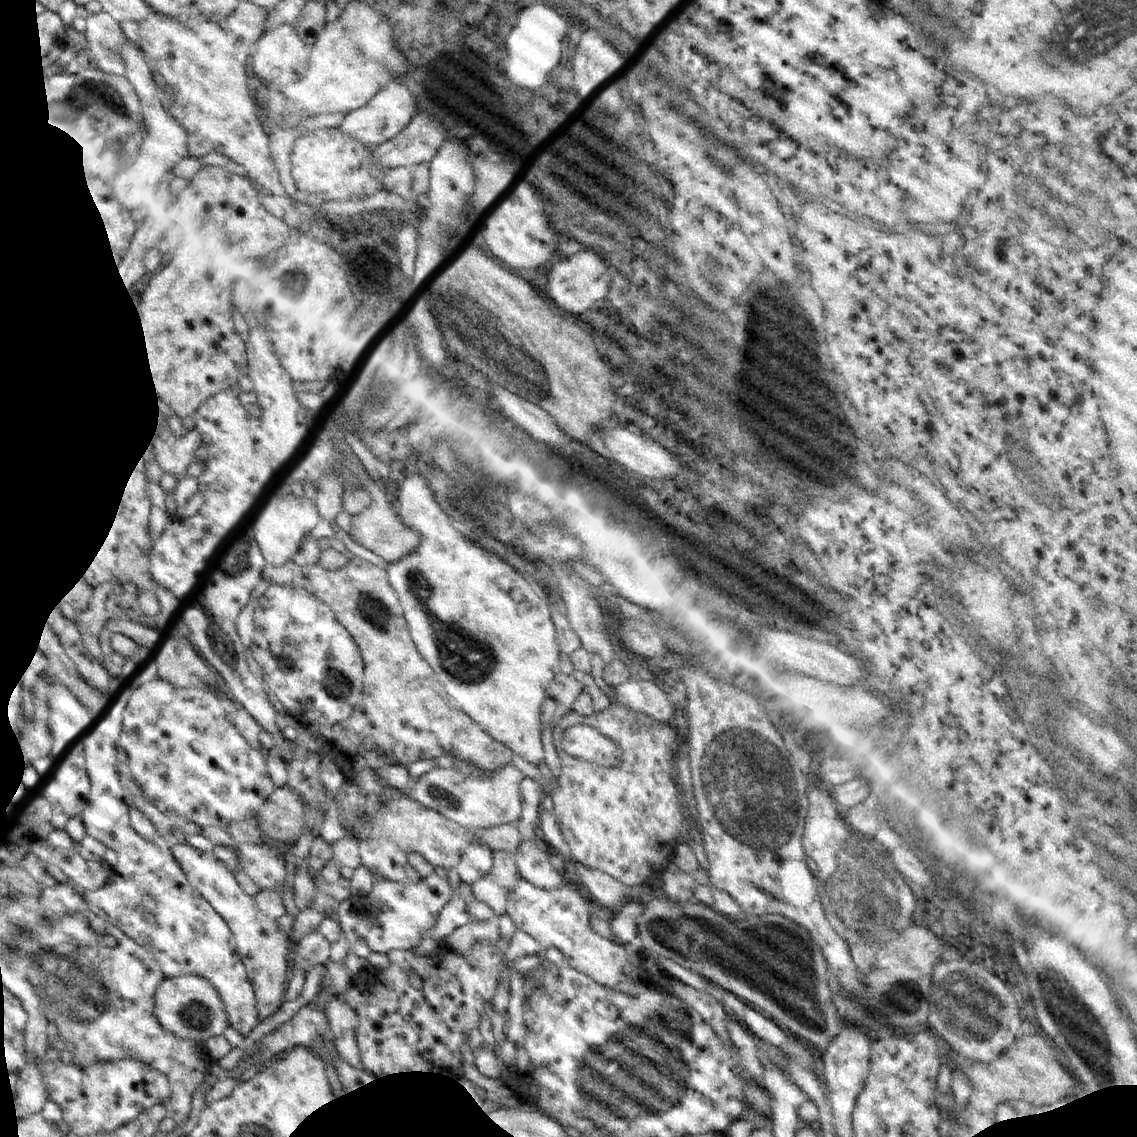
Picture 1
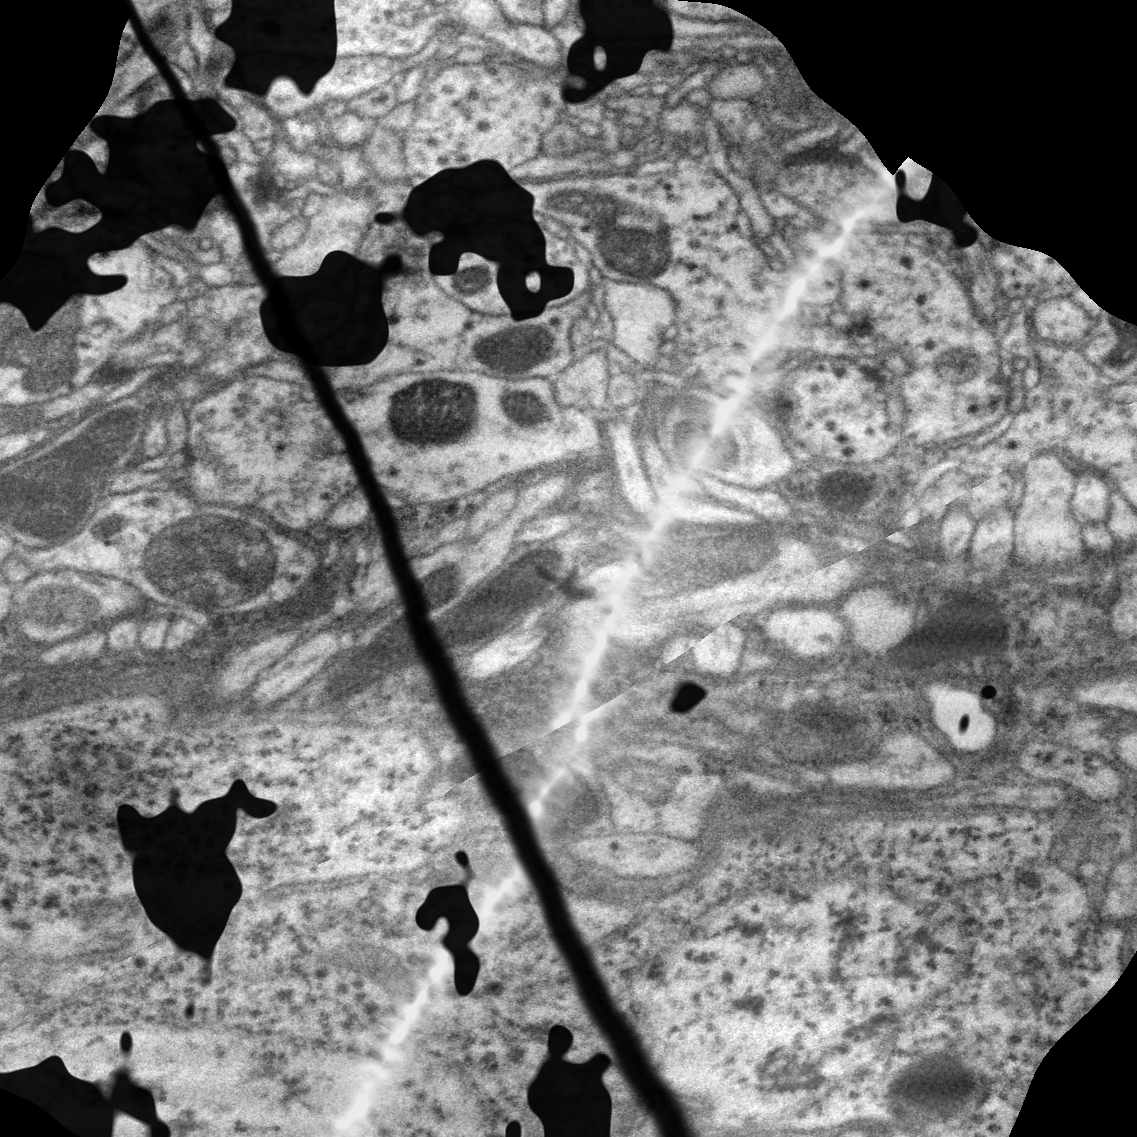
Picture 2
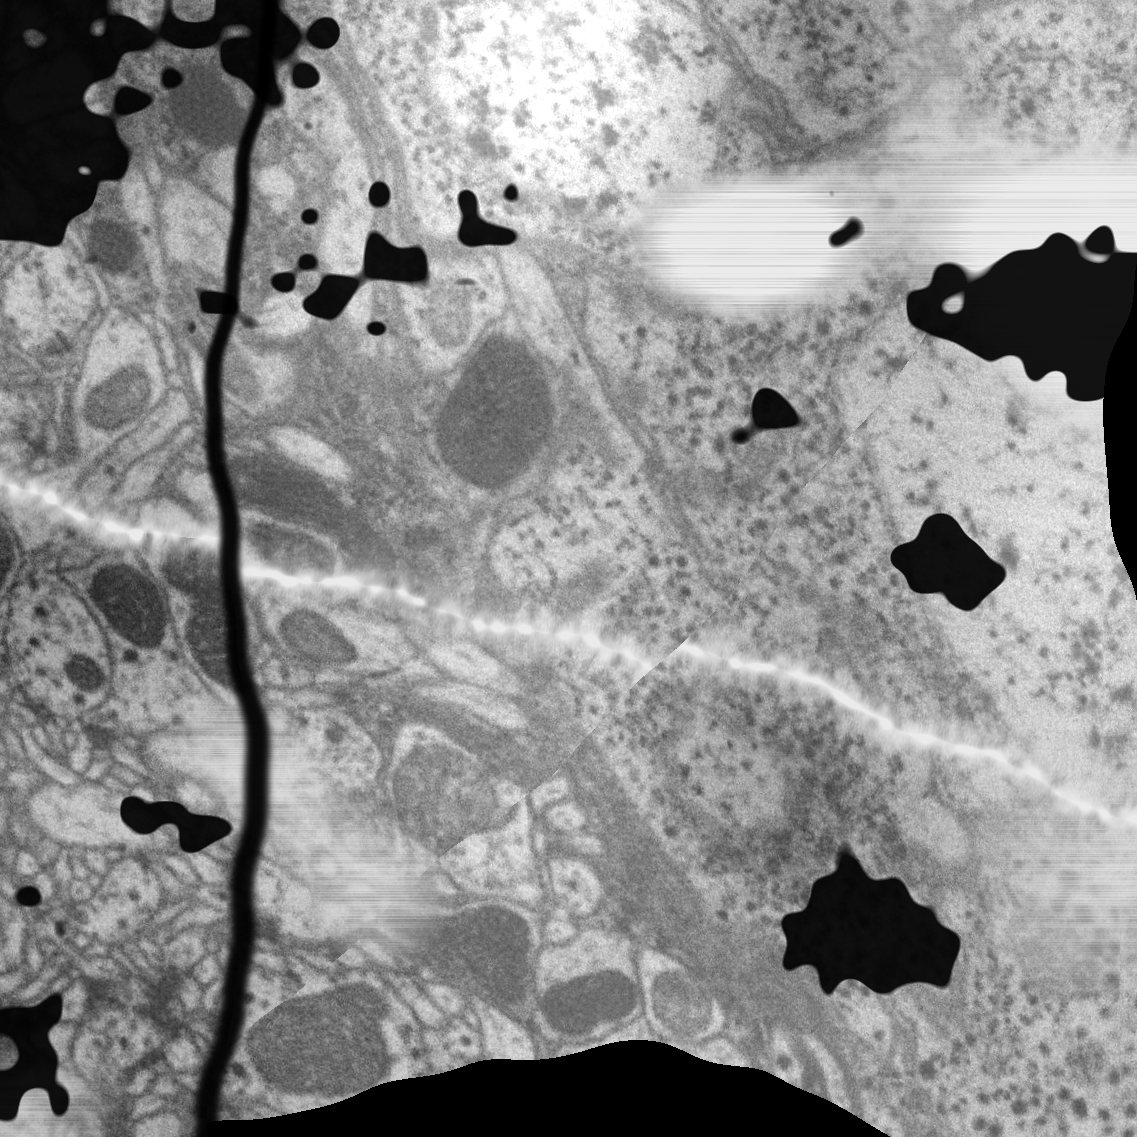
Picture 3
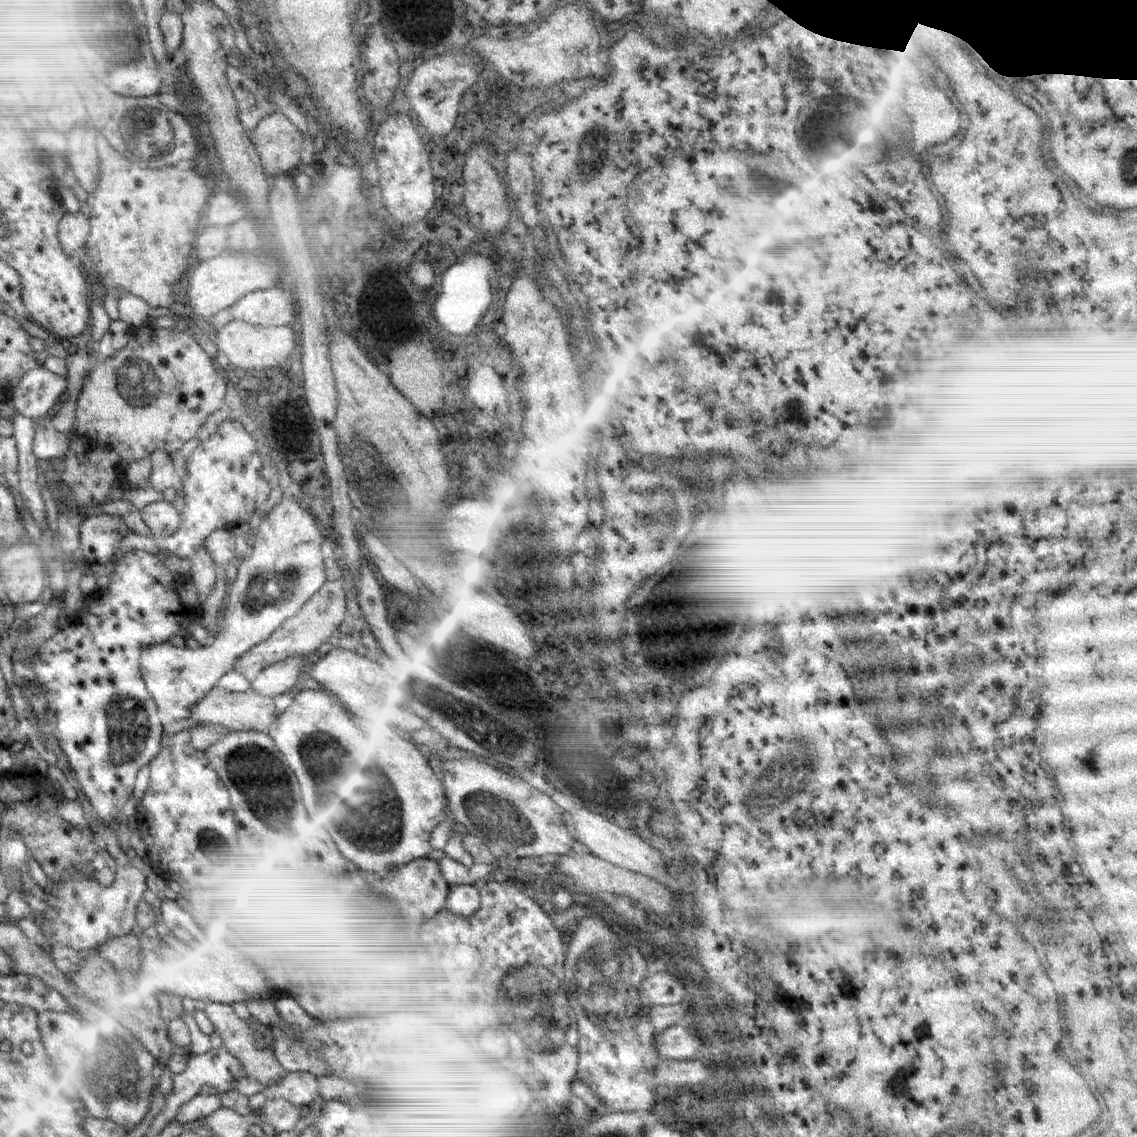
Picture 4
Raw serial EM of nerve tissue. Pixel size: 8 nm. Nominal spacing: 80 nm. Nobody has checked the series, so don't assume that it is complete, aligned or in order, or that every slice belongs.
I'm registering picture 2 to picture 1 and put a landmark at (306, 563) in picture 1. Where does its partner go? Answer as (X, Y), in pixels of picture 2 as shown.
(586, 316)

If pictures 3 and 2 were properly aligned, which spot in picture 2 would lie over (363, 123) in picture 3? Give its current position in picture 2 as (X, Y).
(855, 780)

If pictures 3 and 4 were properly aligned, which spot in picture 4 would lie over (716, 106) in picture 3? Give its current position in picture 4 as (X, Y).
(942, 324)

